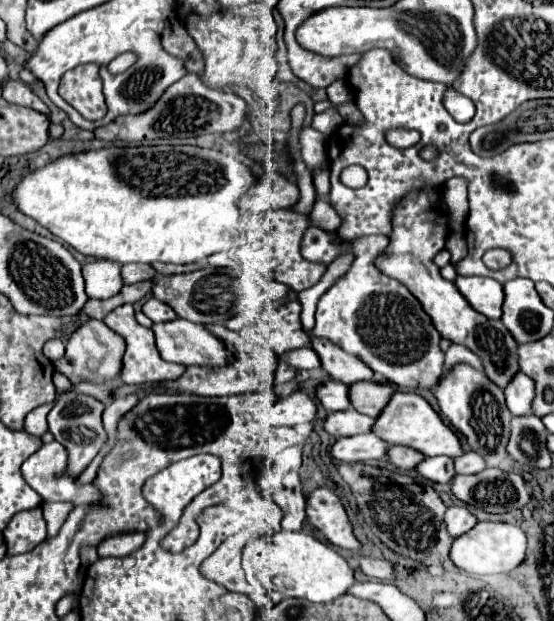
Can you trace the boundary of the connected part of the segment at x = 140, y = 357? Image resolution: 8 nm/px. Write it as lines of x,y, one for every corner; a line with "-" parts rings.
122,304
115,310
112,310
104,322
114,330
118,332
124,340
126,340
126,352
124,352
124,360
122,360
122,380
126,384
144,384
144,382
160,382
160,380
176,380
182,376
182,372
186,370
184,366
180,364
174,364
174,362
164,362
156,350
156,344
154,344
154,334
150,328
144,328
136,322
134,318
134,308
132,304

